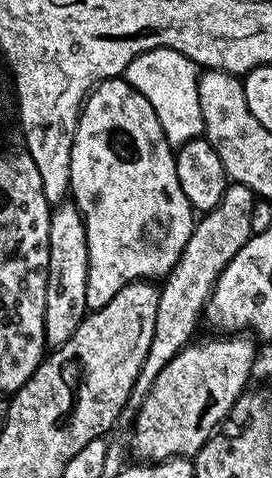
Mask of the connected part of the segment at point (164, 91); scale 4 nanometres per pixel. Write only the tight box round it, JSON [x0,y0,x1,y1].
[122,48,204,146]

